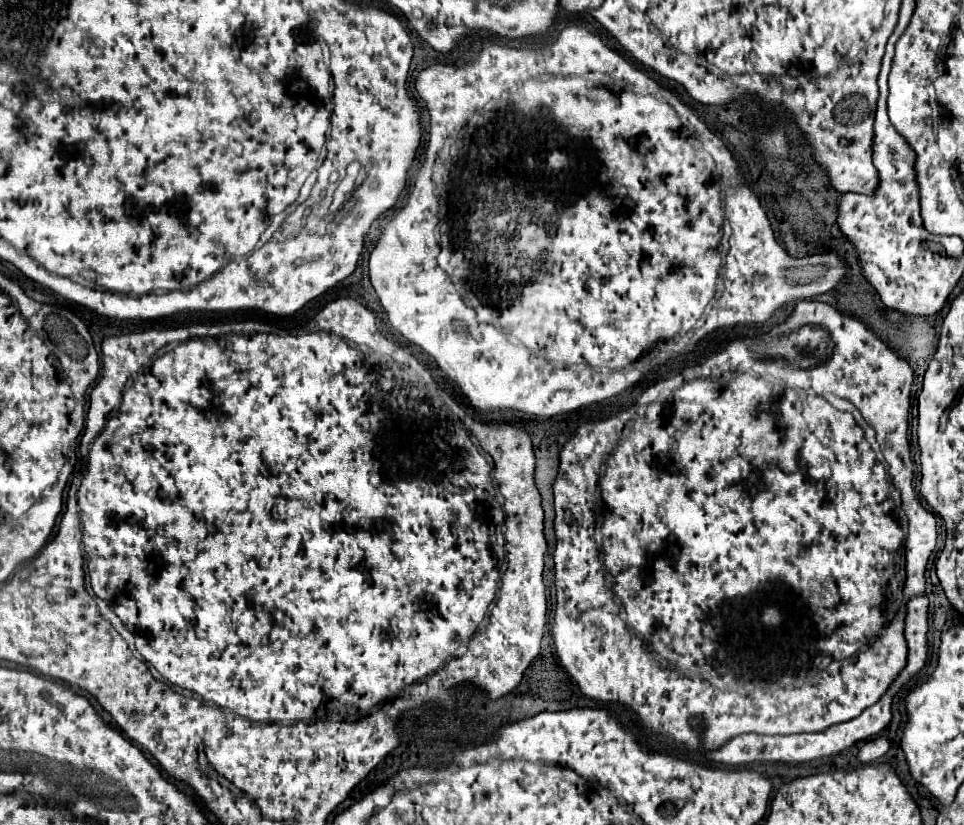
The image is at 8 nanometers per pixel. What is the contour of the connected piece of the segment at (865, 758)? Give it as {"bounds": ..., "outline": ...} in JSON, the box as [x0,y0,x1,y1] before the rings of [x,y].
{"bounds":[858,736,890,764],"outline":[[[876,736],[872,740],[868,740],[862,748],[860,748],[860,754],[858,754],[858,760],[862,764],[870,764],[874,760],[878,760],[880,756],[884,756],[890,748],[890,738],[888,736]]]}

